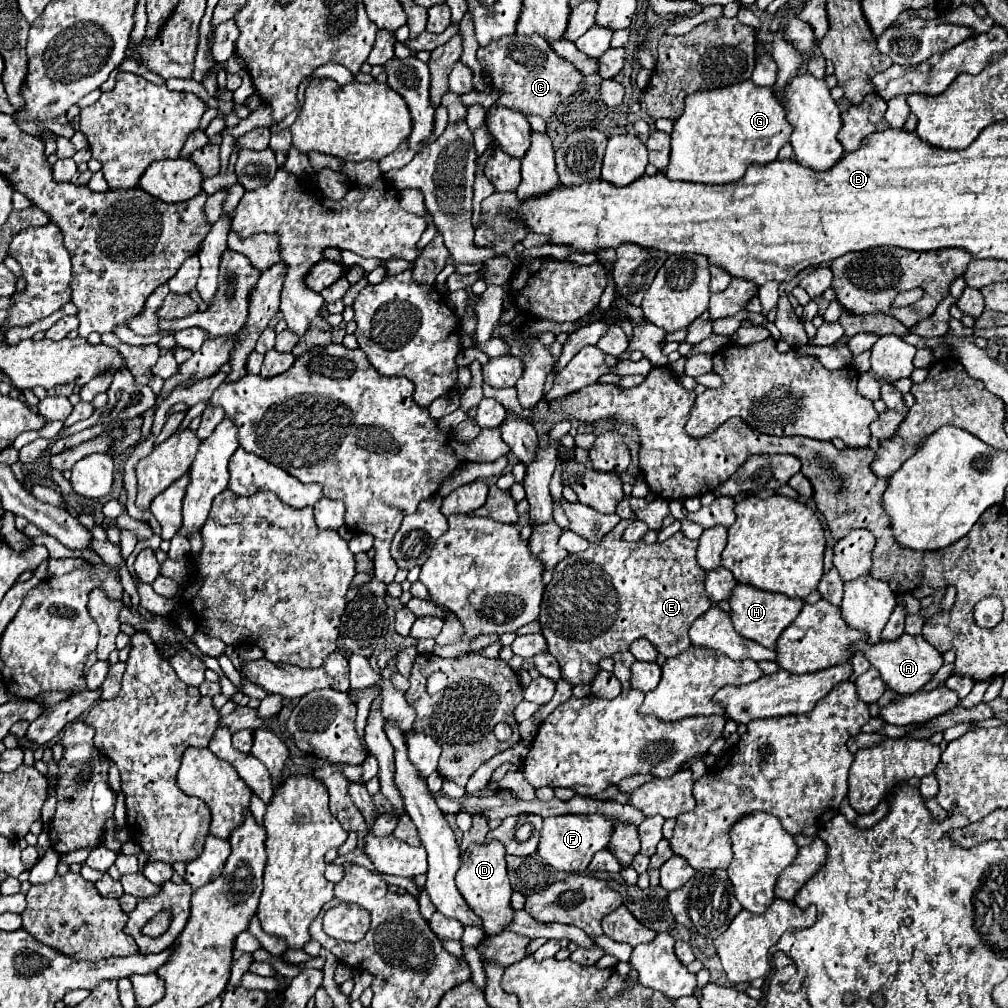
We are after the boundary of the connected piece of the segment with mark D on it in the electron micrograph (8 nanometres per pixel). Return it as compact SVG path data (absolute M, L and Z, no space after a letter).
M498 839L472 843L464 853L460 853L460 869L456 873L456 885L466 903L484 921L484 931L488 935L504 931L504 925L512 921L512 907L510 907L512 887L506 871L506 849Z

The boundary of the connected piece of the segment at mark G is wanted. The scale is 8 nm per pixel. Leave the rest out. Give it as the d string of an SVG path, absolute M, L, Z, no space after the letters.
M748 79L732 87L696 91L686 97L684 115L674 121L670 163L664 169L664 175L670 179L690 181L690 183L708 183L708 185L734 183L744 177L746 169L752 163L760 163L760 165L772 163L778 151L786 143L790 143L790 135L792 135L792 125L788 123L786 113L770 87L758 87Z

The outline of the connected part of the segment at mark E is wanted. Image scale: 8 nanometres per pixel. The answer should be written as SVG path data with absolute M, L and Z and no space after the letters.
M634 511L630 519L622 519L610 533L602 537L600 543L590 543L584 553L566 555L560 565L554 567L552 581L544 589L540 625L542 635L548 643L548 651L556 657L562 679L572 685L590 685L600 673L600 659L612 657L612 653L628 651L630 645L644 637L648 639L664 657L676 657L690 647L690 625L696 617L710 609L710 599L704 591L706 573L696 561L696 541L688 539L682 531L672 535L662 543L648 545L644 541L628 543L622 539L628 523L636 519Z

